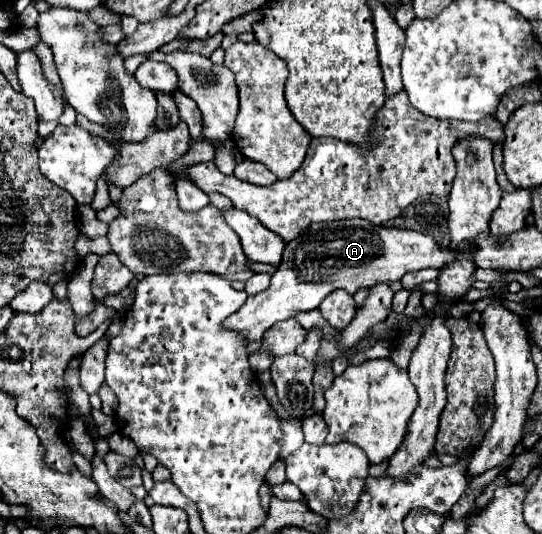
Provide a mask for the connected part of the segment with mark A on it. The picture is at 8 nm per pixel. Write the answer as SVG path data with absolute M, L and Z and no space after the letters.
M361 218L311 224L301 236L285 244L283 260L271 278L271 286L265 292L249 296L247 302L225 320L225 328L241 332L247 342L259 342L263 332L275 322L317 308L321 300L337 288L355 294L359 288L401 280L403 274L411 270L441 268L451 260L453 254L447 248L439 248L431 236L421 232L375 226Z

